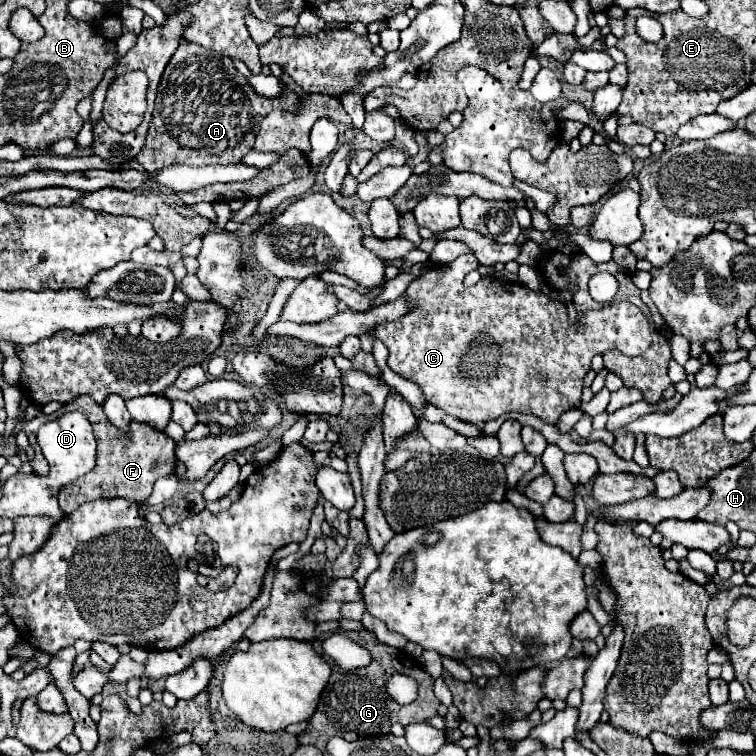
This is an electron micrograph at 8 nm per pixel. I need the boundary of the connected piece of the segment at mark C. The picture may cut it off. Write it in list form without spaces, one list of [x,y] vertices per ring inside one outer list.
[[[463,253],[459,255],[453,263],[445,265],[445,267],[429,267],[425,269],[423,275],[419,275],[405,291],[405,301],[409,301],[413,307],[409,309],[409,313],[405,313],[403,317],[395,319],[395,321],[385,321],[385,323],[379,323],[375,329],[377,337],[387,345],[389,349],[389,359],[387,359],[387,365],[397,373],[401,375],[403,379],[409,379],[413,381],[415,385],[421,387],[423,395],[425,395],[425,401],[429,405],[435,405],[439,407],[441,411],[457,417],[459,421],[465,421],[465,423],[471,423],[475,427],[483,427],[487,421],[493,421],[497,419],[499,415],[503,413],[511,413],[511,411],[517,411],[517,413],[533,413],[537,415],[539,419],[543,419],[545,423],[557,423],[559,417],[577,407],[581,403],[581,389],[583,389],[583,377],[587,375],[587,371],[591,369],[591,359],[595,355],[603,355],[607,351],[619,351],[623,355],[629,355],[629,357],[635,357],[635,355],[643,355],[645,349],[651,345],[651,329],[649,329],[649,321],[645,319],[645,315],[629,301],[621,301],[621,303],[611,303],[599,311],[591,311],[591,313],[585,313],[585,315],[579,315],[579,323],[573,325],[569,319],[567,319],[567,309],[561,301],[553,301],[549,299],[545,293],[541,291],[529,291],[529,289],[523,289],[523,285],[518,283],[509,283],[500,281],[499,279],[492,277],[482,277],[481,281],[473,287],[463,287],[463,277],[473,271],[477,267],[477,259],[471,255],[471,253]]]

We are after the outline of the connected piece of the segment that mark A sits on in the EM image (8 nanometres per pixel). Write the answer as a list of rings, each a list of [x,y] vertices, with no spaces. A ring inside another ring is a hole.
[[[181,41],[161,77],[147,141],[137,161],[145,171],[155,173],[167,165],[187,163],[187,157],[201,157],[201,153],[207,153],[208,161],[200,166],[226,164],[219,159],[231,159],[233,149],[232,163],[240,163],[254,147],[259,117],[271,109],[295,109],[295,105],[299,105],[297,93],[287,91],[275,99],[265,99],[247,85],[229,57]]]

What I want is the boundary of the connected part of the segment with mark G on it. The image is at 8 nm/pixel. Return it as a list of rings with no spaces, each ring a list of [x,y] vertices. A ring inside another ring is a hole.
[[[367,633],[365,647],[369,649],[373,659],[363,669],[343,671],[341,667],[331,663],[333,673],[321,693],[321,699],[319,699],[319,705],[317,705],[313,717],[307,723],[307,729],[301,735],[297,735],[299,745],[315,745],[317,749],[325,751],[325,745],[333,735],[339,735],[347,741],[357,741],[357,739],[365,739],[365,737],[387,735],[387,733],[391,733],[389,729],[393,723],[401,723],[403,727],[407,727],[409,723],[427,721],[437,715],[439,699],[435,705],[433,677],[411,655],[405,655],[401,649],[395,649],[395,647],[375,641],[373,635],[369,635],[369,633]],[[397,673],[405,673],[407,677],[413,677],[419,685],[419,695],[409,705],[399,705],[387,693],[387,679]]]

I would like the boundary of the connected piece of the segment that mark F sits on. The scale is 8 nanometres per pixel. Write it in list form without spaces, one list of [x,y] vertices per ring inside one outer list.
[[[89,395],[77,397],[67,411],[83,411],[87,419],[91,421],[95,439],[97,439],[97,465],[91,473],[79,477],[79,481],[73,481],[71,485],[65,485],[59,489],[59,505],[63,513],[71,513],[81,503],[95,501],[95,499],[123,497],[135,503],[143,503],[149,499],[153,483],[159,477],[167,477],[173,473],[175,441],[167,437],[165,433],[134,420],[129,423],[129,431],[123,433],[115,425],[109,423],[109,419],[103,413],[103,407]]]

